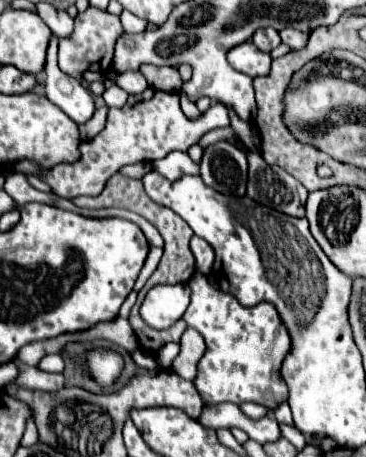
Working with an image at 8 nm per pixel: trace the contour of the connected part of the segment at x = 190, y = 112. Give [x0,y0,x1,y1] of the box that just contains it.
[179,91,199,119]

